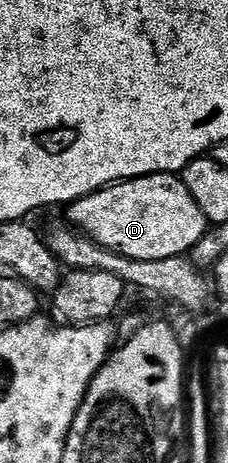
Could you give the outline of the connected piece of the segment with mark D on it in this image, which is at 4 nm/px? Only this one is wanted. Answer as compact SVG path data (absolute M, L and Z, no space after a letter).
M155 172L152 176L140 176L136 180L121 180L109 184L107 188L100 188L67 205L66 212L67 223L77 232L84 233L96 244L131 260L165 260L184 256L191 253L196 243L210 232L206 214L202 214L202 206L194 202L190 190L186 190L183 179L171 172Z

